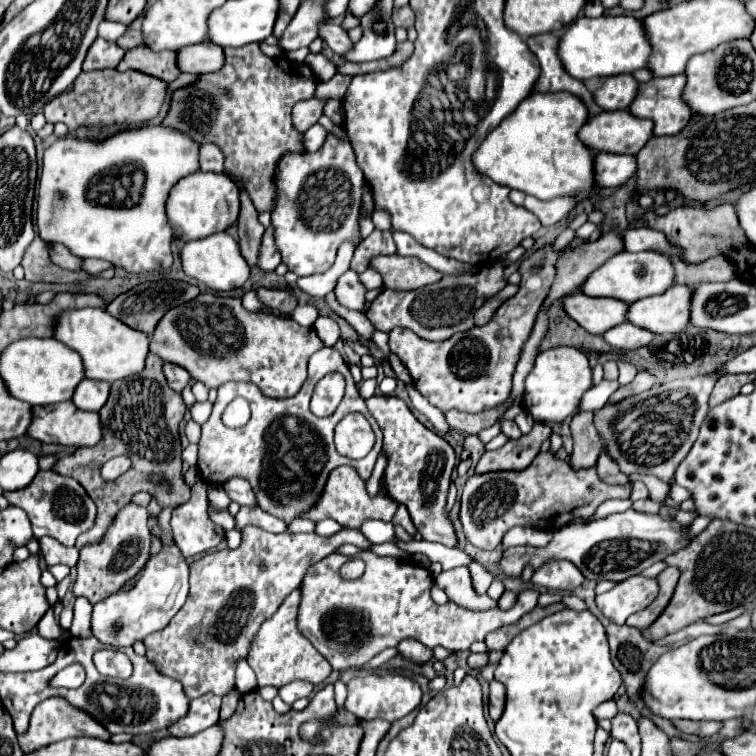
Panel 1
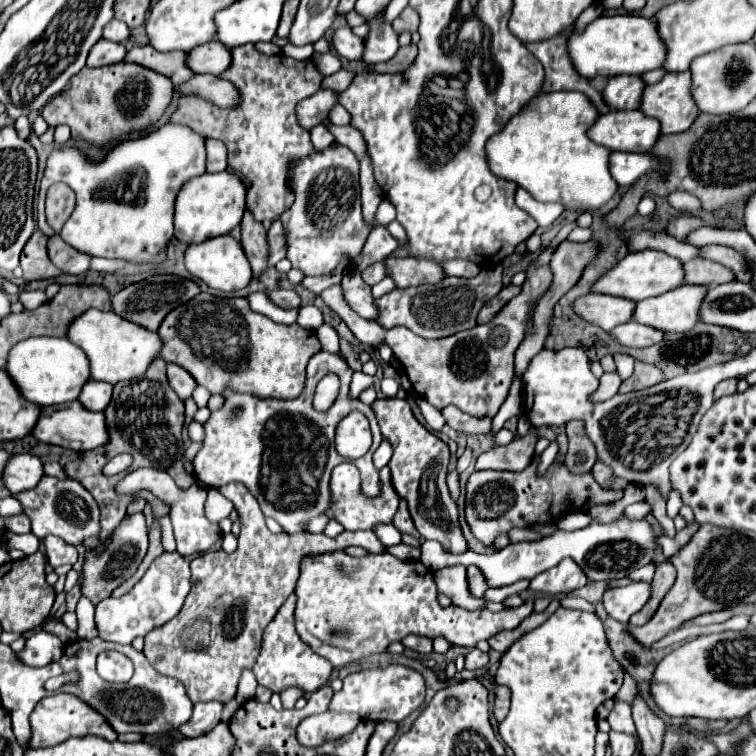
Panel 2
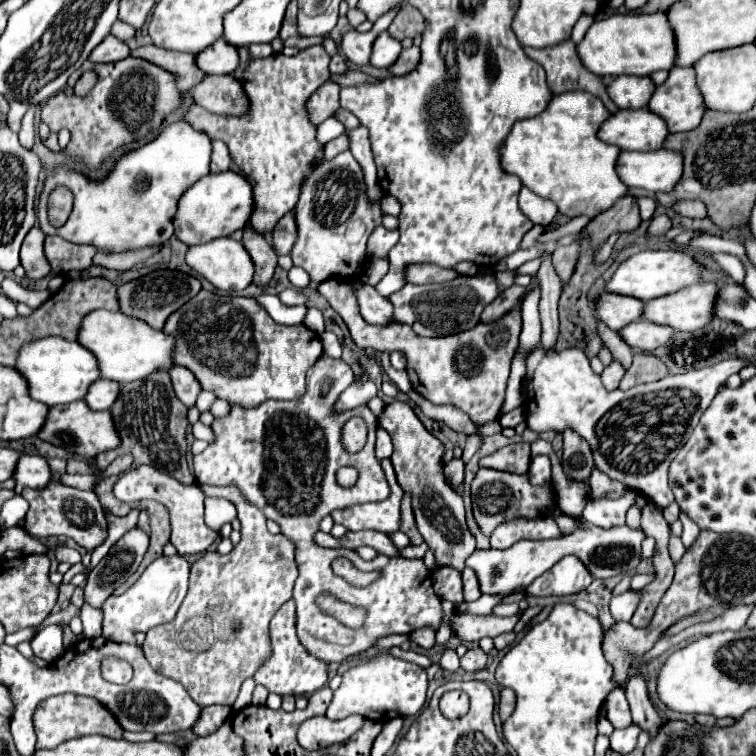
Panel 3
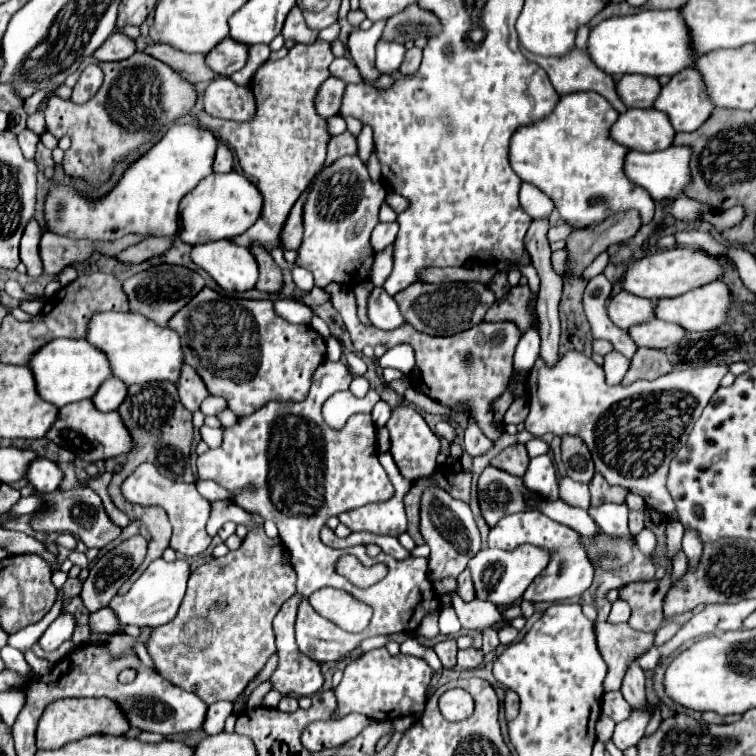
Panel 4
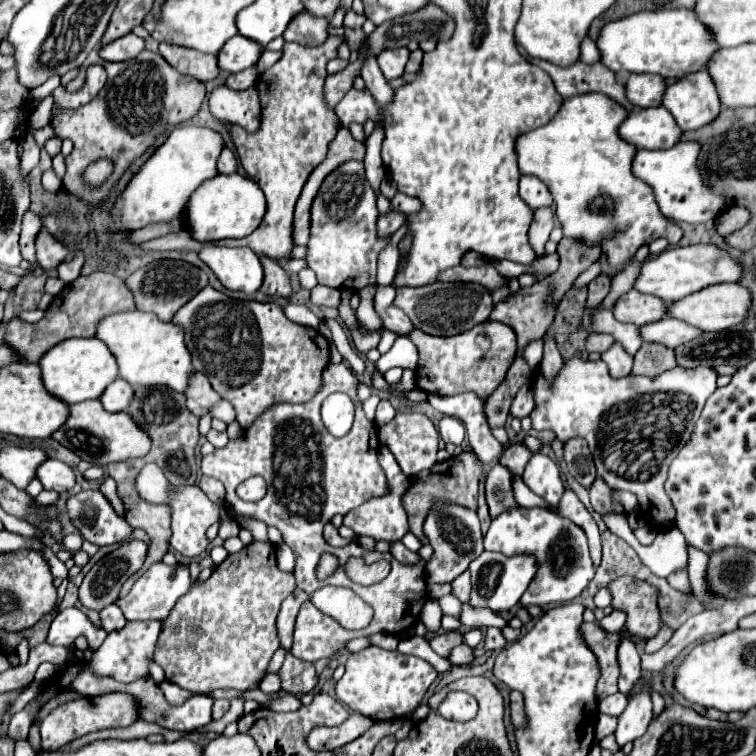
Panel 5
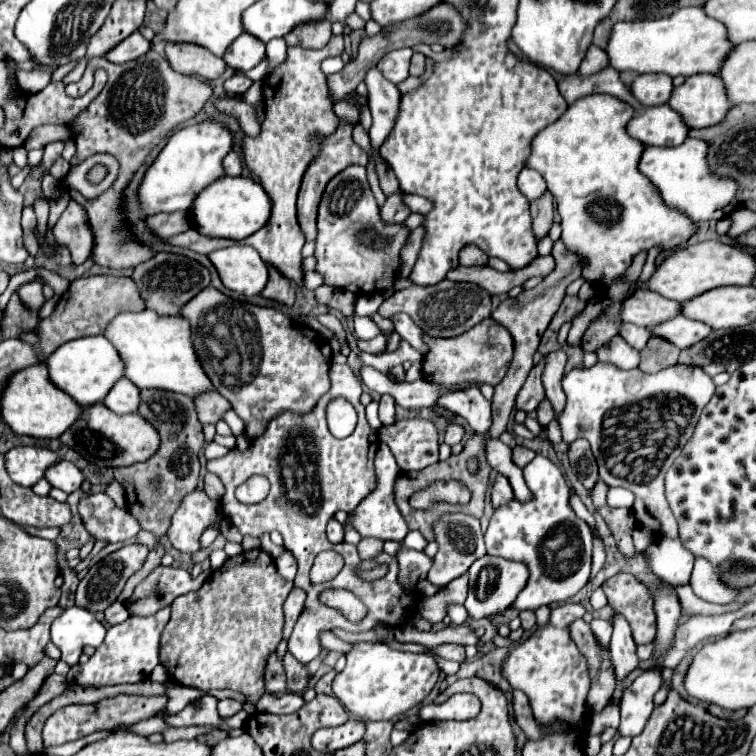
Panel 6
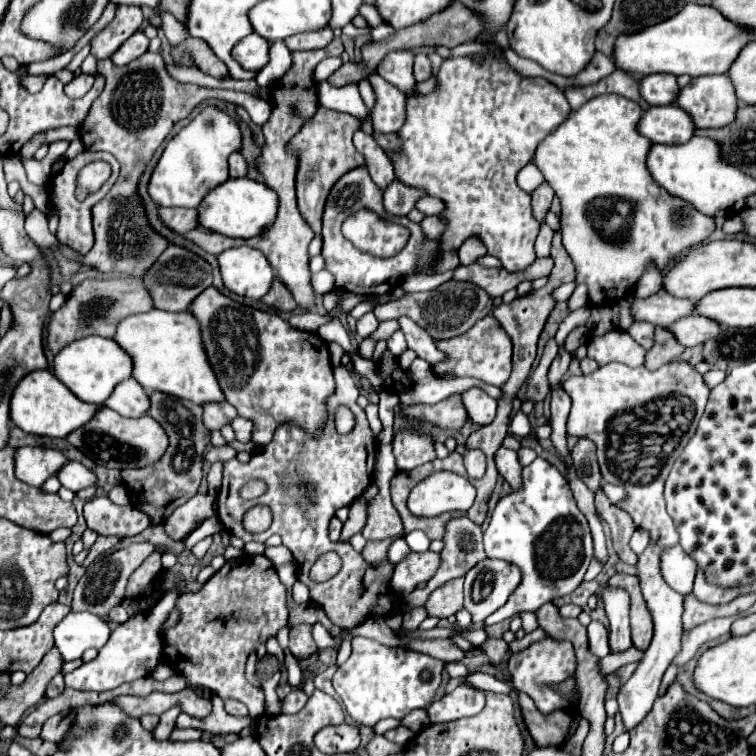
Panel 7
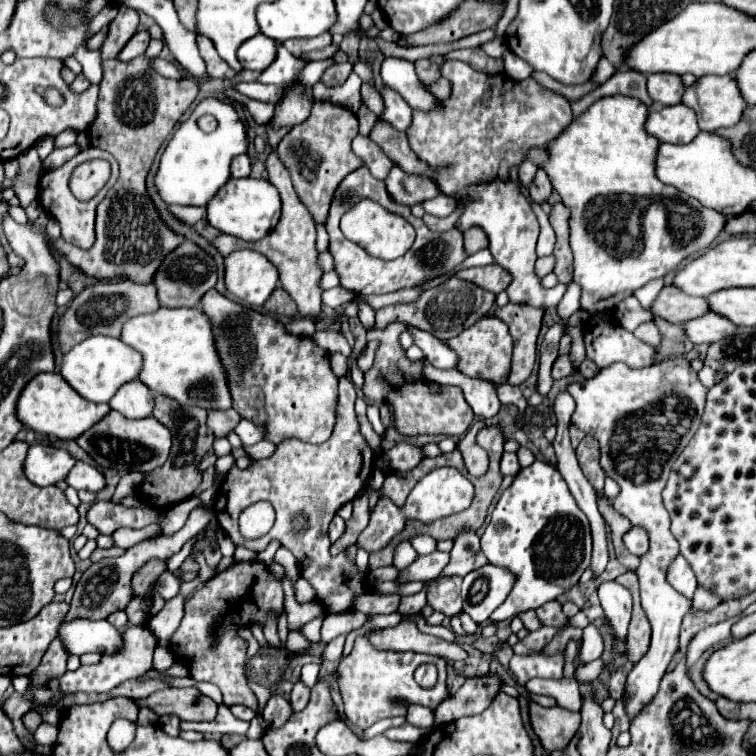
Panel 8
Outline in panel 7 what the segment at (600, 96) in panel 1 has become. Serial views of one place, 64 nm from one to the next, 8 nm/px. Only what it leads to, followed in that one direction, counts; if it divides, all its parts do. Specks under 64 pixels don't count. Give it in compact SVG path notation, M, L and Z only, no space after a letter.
M648 74L642 78L640 92L650 106L666 106L676 100L680 86L672 74Z

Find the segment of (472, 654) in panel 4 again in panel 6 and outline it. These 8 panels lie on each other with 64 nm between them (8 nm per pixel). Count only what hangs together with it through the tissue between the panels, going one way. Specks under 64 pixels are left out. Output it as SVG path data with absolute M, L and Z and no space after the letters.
M440 644L436 648L430 648L430 652L444 658L444 660L454 660L454 662L464 662L466 660L464 646L458 646L458 644Z

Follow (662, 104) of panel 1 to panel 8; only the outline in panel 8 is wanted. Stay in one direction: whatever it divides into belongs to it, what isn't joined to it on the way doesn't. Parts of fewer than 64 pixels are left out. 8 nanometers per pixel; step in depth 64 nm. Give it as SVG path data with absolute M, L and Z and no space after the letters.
M702 76L692 86L686 88L682 102L686 106L690 106L692 110L696 110L698 126L700 126L700 130L706 130L706 132L736 126L742 120L744 110L748 108L734 76Z

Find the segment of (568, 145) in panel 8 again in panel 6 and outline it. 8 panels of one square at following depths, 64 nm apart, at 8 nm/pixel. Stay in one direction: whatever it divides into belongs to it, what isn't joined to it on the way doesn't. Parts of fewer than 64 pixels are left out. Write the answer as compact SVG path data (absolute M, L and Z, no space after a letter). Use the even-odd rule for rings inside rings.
M590 94L578 104L572 104L564 116L556 120L556 124L550 124L544 132L540 132L540 136L536 136L536 142L532 142L532 154L526 160L526 166L544 176L548 190L558 204L562 242L584 262L582 278L590 284L598 284L602 294L614 284L616 278L626 276L636 254L648 252L654 246L664 252L672 252L698 232L698 224L678 208L668 206L658 188L638 170L646 146L640 144L640 140L632 140L626 132L632 116L634 108L624 104L624 100L618 100L616 96ZM614 336L608 344L600 346L596 350L596 356L598 356L598 362L610 362L624 370L638 368L640 364L640 352L632 348L622 336Z

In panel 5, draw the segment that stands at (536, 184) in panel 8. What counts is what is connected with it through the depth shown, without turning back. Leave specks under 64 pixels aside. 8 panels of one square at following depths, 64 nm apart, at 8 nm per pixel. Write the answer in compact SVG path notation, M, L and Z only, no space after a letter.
M544 206L544 208L536 208L534 210L534 220L530 224L530 232L528 232L528 238L530 238L530 244L532 248L536 248L536 254L542 256L544 254L544 244L548 242L548 236L554 228L554 212L550 206Z

